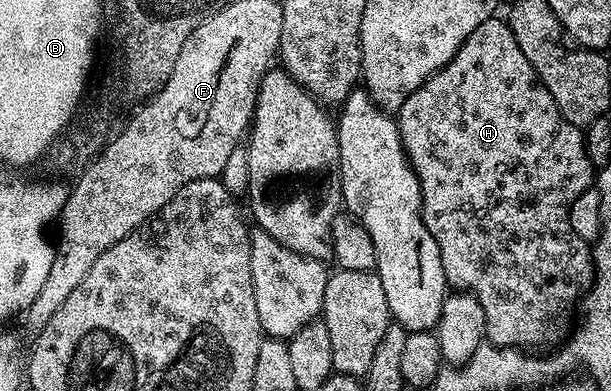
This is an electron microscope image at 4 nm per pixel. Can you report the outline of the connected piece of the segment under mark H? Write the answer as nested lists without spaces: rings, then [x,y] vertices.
[[[494,17],[483,21],[475,33],[471,33],[463,41],[463,45],[455,53],[455,57],[443,69],[439,69],[407,101],[403,101],[400,111],[395,115],[397,128],[401,134],[401,144],[405,156],[417,174],[421,190],[421,220],[427,225],[431,237],[435,237],[435,245],[439,245],[439,253],[443,261],[443,273],[446,284],[457,291],[468,291],[476,297],[483,307],[485,318],[485,339],[497,347],[513,347],[520,349],[537,349],[545,347],[557,339],[557,330],[564,325],[564,315],[582,302],[586,291],[594,286],[593,252],[590,244],[579,237],[569,224],[569,204],[579,193],[590,190],[595,183],[595,168],[585,152],[585,137],[582,128],[571,125],[559,113],[559,105],[555,105],[555,97],[547,93],[541,84],[540,77],[531,69],[531,61],[523,57],[523,49],[515,41],[515,33],[511,33],[508,22],[504,18]]]

